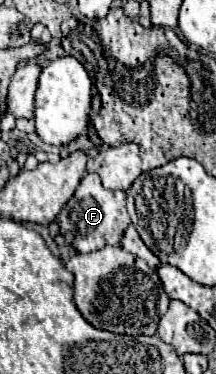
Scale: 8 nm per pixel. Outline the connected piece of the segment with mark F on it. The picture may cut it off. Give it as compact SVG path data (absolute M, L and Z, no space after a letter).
M87 173L69 203L57 215L61 235L79 253L91 253L107 245L121 245L121 237L131 223L129 213L125 209L125 199L125 191L109 191L101 185L97 173Z

